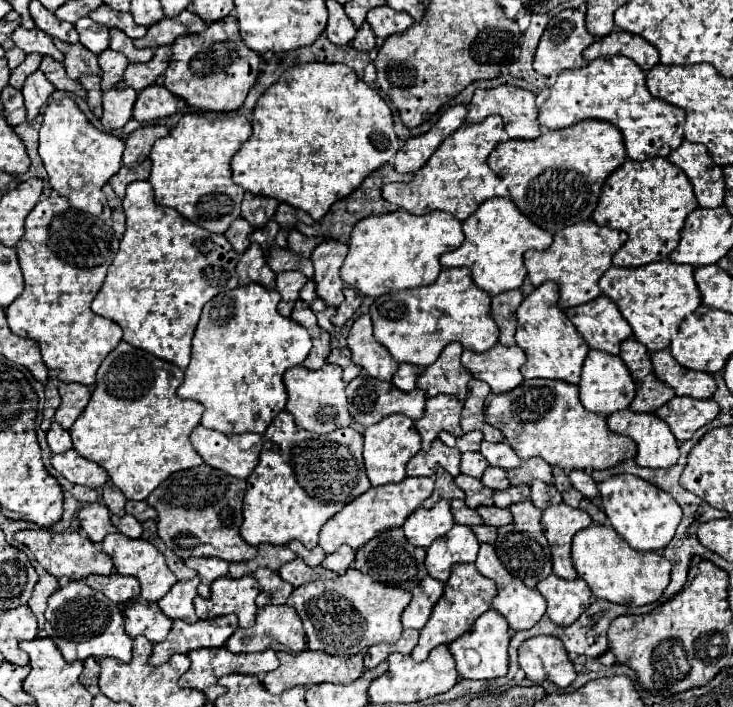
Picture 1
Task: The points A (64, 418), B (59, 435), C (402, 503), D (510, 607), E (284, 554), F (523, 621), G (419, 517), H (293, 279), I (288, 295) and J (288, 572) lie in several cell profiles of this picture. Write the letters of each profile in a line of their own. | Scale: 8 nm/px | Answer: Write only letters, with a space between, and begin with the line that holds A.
A
B
C
D F
E
G
H I
J

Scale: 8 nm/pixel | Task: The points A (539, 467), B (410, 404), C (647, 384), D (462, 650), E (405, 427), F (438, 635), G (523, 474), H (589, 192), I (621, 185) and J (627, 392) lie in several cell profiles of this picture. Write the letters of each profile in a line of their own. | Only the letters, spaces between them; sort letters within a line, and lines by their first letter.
A G
B
C
D
E
F
H
I
J

